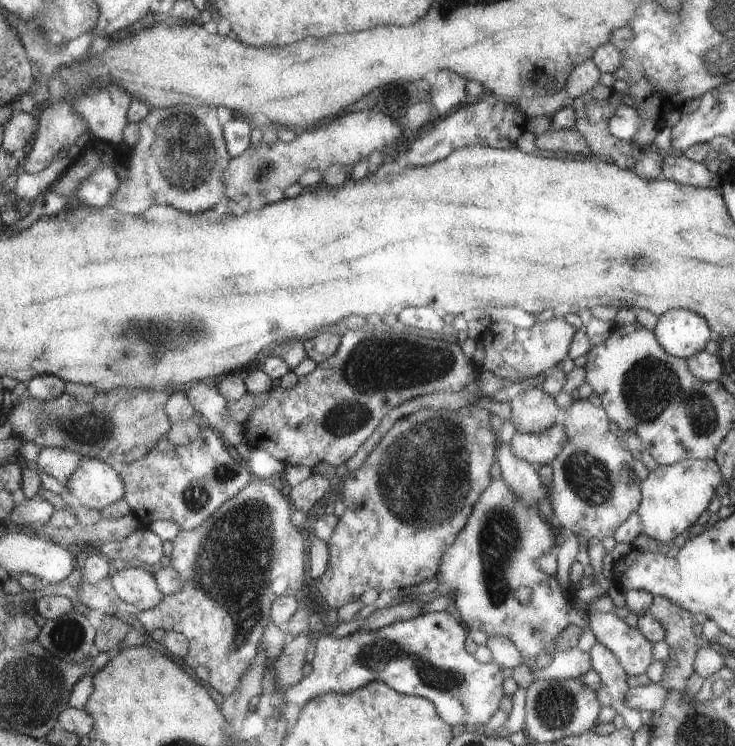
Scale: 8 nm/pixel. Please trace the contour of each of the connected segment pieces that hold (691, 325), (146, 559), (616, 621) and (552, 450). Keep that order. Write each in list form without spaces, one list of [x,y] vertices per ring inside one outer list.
[[[667,310],[651,332],[661,350],[679,359],[703,351],[713,337],[707,322],[689,310]]]
[[[138,529],[121,541],[108,541],[97,546],[97,552],[107,559],[124,560],[127,564],[159,566],[164,553],[164,542],[151,530]]]
[[[613,611],[601,614],[587,612],[587,626],[597,643],[608,648],[627,676],[646,672],[651,658],[651,643],[637,630],[619,619]]]
[[[553,424],[543,432],[516,432],[509,440],[509,450],[515,458],[536,467],[550,464],[567,440],[564,424]]]

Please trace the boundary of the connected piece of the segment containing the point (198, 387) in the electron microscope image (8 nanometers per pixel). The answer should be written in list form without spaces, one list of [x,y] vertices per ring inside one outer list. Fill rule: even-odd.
[[[205,382],[193,383],[186,387],[185,394],[198,414],[205,416],[210,428],[217,430],[226,442],[233,446],[241,442],[244,437],[241,424],[231,418],[228,401],[221,396],[217,385],[212,386]]]

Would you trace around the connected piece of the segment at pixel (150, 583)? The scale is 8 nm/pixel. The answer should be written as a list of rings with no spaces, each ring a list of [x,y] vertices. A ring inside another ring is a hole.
[[[138,565],[111,574],[106,584],[126,604],[133,604],[140,611],[157,607],[165,599],[158,588],[156,574]]]

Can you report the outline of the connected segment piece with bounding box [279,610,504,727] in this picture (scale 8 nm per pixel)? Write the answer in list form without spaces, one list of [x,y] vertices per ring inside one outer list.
[[[447,610],[419,613],[415,618],[391,624],[379,628],[379,630],[357,630],[340,638],[323,635],[316,641],[315,656],[310,662],[311,672],[295,686],[282,689],[279,698],[287,706],[296,704],[303,708],[307,702],[311,702],[313,698],[327,694],[327,692],[349,694],[349,692],[355,692],[359,688],[367,686],[369,682],[380,680],[401,694],[432,701],[437,716],[450,727],[464,727],[467,724],[483,725],[501,704],[504,695],[501,689],[504,680],[503,668],[497,666],[493,661],[477,662],[471,654],[465,652],[463,642],[465,642],[463,624],[455,618],[451,618],[451,614],[447,614]]]

